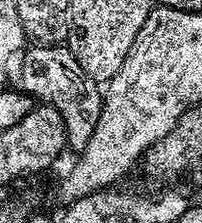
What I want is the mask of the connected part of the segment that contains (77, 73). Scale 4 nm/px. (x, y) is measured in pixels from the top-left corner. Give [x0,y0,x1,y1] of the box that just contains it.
[19,45,104,153]

